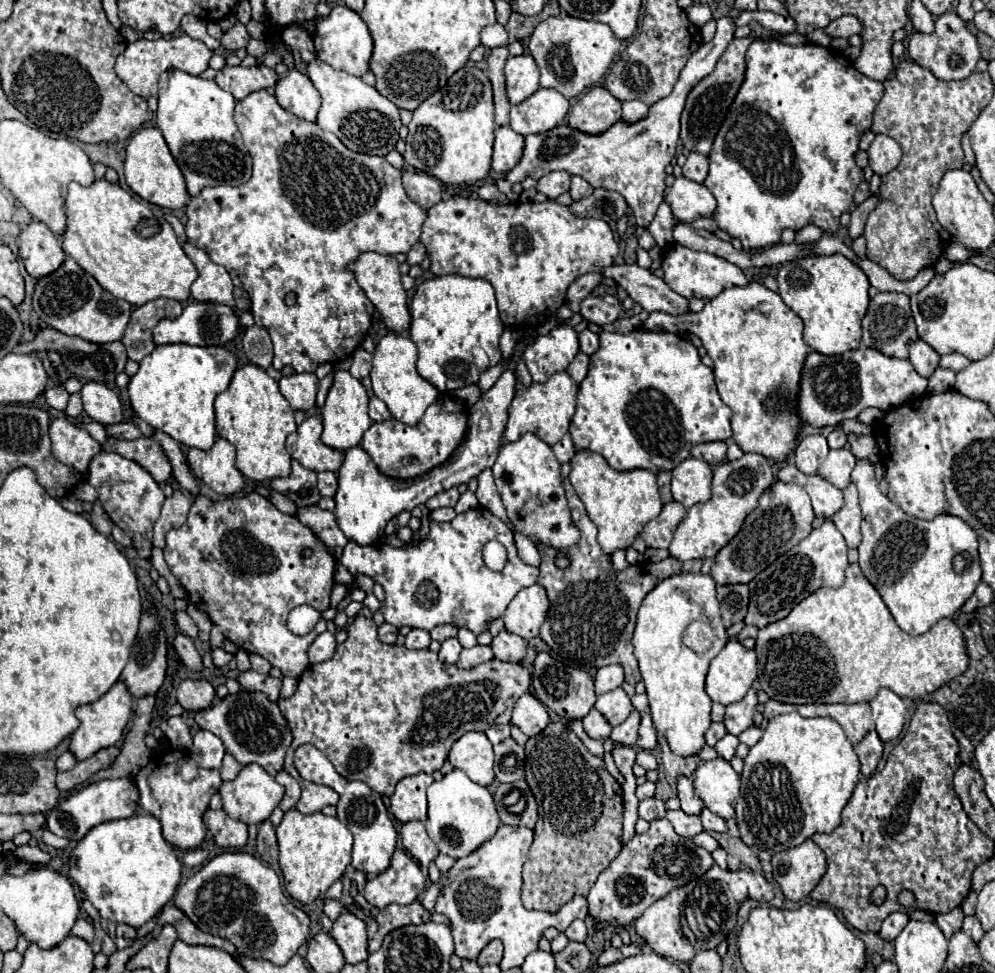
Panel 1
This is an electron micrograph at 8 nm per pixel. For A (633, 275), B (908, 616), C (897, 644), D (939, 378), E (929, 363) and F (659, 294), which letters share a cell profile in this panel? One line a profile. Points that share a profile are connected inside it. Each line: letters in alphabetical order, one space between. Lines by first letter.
A F
B
C
D
E

